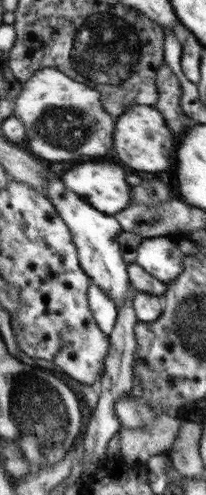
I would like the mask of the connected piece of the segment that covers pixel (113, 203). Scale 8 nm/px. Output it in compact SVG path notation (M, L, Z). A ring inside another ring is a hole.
M88 162L88 164L80 164L74 166L70 170L66 170L61 177L61 182L66 189L76 192L80 198L85 198L96 210L109 215L116 215L120 211L126 210L130 206L130 188L126 183L126 172L116 166L116 164L104 164L104 162Z

